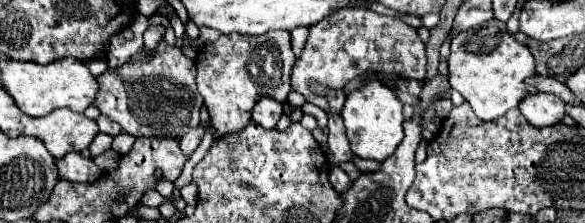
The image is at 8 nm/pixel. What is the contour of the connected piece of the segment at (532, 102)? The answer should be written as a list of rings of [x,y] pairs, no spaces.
[[[538,92],[538,94],[526,96],[524,102],[520,102],[520,112],[536,128],[554,126],[566,116],[566,102],[552,94]]]

